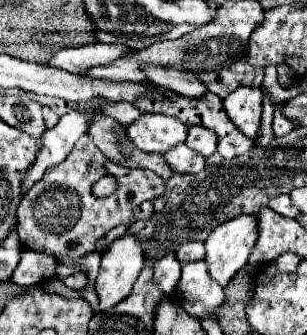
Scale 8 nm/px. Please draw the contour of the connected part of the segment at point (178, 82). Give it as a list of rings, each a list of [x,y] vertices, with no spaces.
[[[148,65],[148,81],[188,99],[200,99],[208,93],[206,85],[196,77],[196,73],[184,73],[178,69],[152,69]]]

